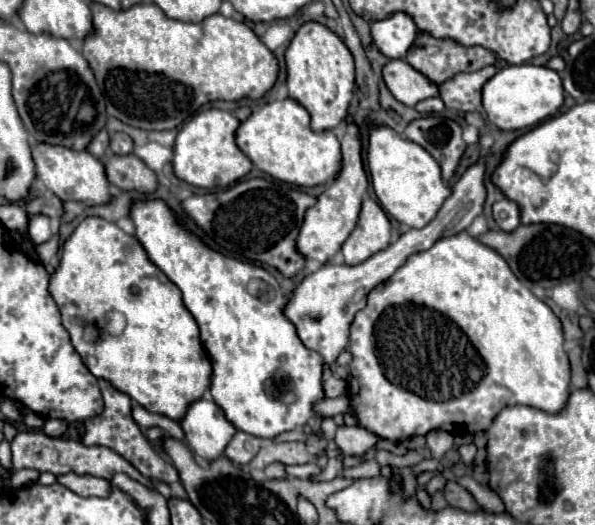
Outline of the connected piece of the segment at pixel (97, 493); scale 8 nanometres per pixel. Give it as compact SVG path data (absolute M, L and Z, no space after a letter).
M69 473L69 475L57 477L57 481L81 497L107 497L111 493L111 483L103 477Z

